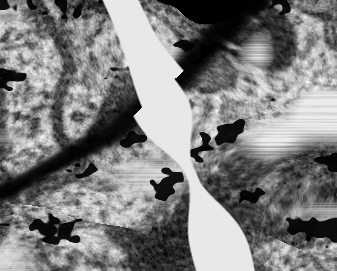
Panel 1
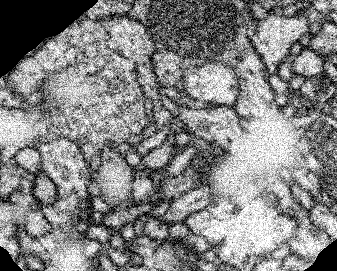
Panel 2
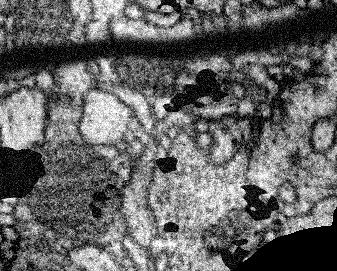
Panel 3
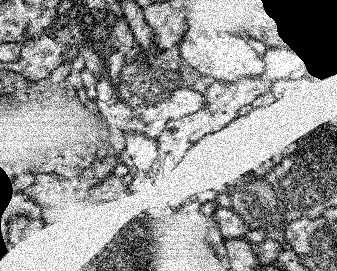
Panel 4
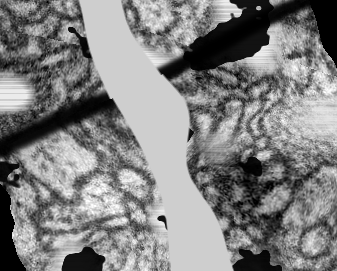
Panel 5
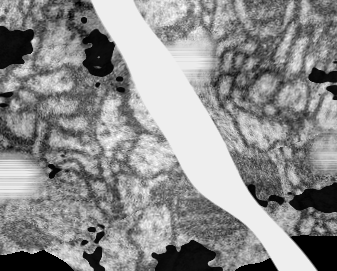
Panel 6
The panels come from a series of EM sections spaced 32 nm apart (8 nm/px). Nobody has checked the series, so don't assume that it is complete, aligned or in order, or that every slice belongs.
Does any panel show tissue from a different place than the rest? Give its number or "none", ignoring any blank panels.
1

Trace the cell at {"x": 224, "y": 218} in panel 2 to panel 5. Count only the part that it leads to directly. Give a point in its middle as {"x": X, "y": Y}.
{"x": 103, "y": 199}

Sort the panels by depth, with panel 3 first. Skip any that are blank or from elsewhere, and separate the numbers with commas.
3, 4, 2, 6, 5

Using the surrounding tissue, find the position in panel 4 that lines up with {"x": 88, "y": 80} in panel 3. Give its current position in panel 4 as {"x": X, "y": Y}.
{"x": 164, "y": 138}

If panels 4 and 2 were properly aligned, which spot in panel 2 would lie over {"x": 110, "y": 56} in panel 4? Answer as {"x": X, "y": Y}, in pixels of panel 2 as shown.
{"x": 166, "y": 172}

